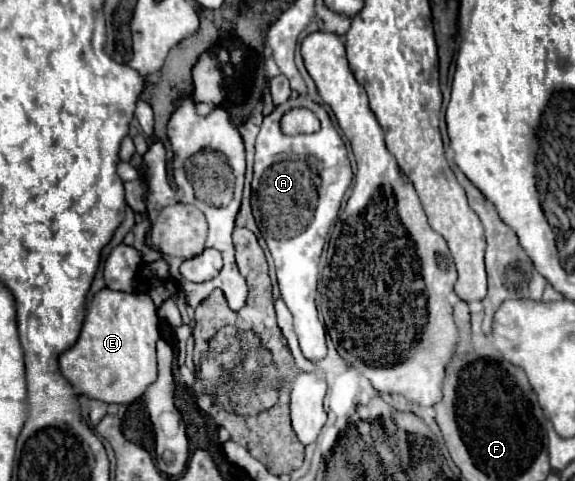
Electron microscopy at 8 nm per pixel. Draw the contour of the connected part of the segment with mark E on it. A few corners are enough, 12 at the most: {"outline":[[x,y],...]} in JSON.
{"outline":[[104,287],[60,371],[132,403],[156,379],[156,305]]}

